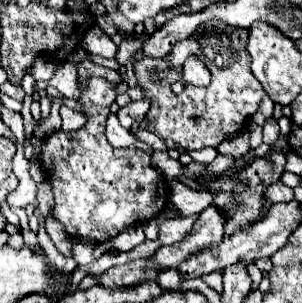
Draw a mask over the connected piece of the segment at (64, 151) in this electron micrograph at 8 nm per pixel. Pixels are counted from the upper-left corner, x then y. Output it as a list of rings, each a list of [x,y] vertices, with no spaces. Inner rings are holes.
[[[88,78],[84,86],[80,86],[80,102],[86,106],[86,124],[74,132],[54,132],[50,138],[42,142],[40,162],[44,166],[46,178],[54,190],[54,208],[52,216],[62,222],[70,236],[80,236],[80,240],[104,242],[114,238],[118,232],[132,224],[142,224],[158,216],[166,206],[166,182],[152,168],[150,154],[138,148],[112,148],[104,138],[104,122],[110,114],[110,106],[116,100],[116,84],[106,78]]]

